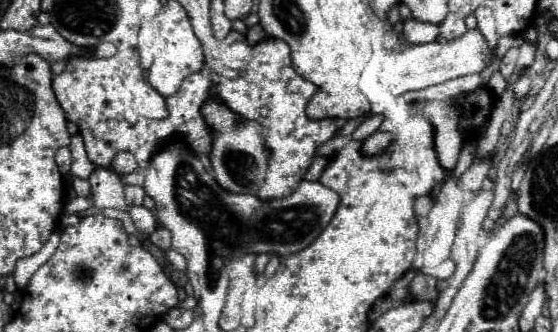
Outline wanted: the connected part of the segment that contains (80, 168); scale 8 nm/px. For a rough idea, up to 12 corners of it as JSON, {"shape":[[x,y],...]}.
{"shape":[[80,135],[72,137],[70,175],[88,179],[94,165]]}

